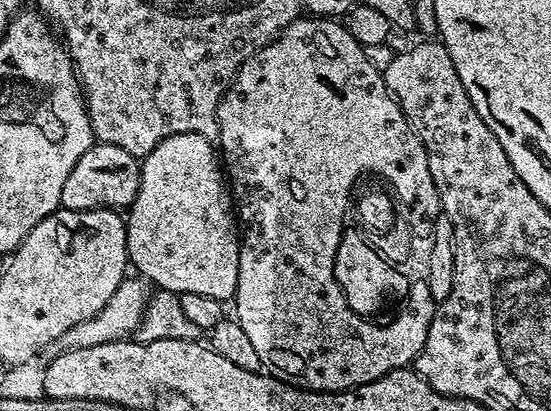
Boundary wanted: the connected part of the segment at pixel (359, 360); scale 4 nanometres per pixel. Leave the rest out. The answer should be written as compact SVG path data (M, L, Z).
M297 17L292 24L284 28L275 39L271 39L267 45L262 49L258 49L252 56L250 56L245 63L238 68L236 76L232 79L232 83L228 86L228 90L224 92L223 97L220 99L220 104L216 110L216 129L218 132L218 151L222 156L222 167L226 172L226 182L230 188L230 198L234 204L235 214L238 216L239 226L242 228L242 234L240 235L240 256L238 257L238 285L236 286L236 293L234 296L234 304L236 303L236 312L234 312L234 318L237 323L242 325L242 330L246 333L246 337L250 337L250 342L254 344L254 353L258 353L261 364L269 372L275 373L277 376L283 378L284 382L292 384L294 387L303 387L306 391L348 391L351 387L357 387L358 385L366 385L370 381L374 381L378 377L388 375L392 371L398 371L407 368L409 365L415 364L418 353L424 350L426 345L426 333L430 329L430 321L434 317L438 303L433 299L428 285L416 286L414 289L410 289L410 295L408 299L403 300L399 304L400 312L393 317L389 323L371 323L371 318L358 315L352 311L350 305L340 296L340 291L336 291L336 283L332 283L332 274L335 272L334 268L331 268L332 264L332 251L336 251L336 231L340 231L340 211L344 211L344 195L348 195L348 188L350 185L354 185L356 182L356 171L360 171L363 167L368 167L372 171L384 171L383 182L389 183L395 188L395 191L399 192L399 195L405 199L405 203L414 212L414 217L418 217L425 221L435 221L440 214L442 214L442 208L440 205L440 194L438 189L434 185L434 177L430 177L430 161L428 160L428 154L426 149L422 145L422 141L416 135L416 130L412 128L408 123L408 118L404 115L404 108L396 104L396 98L388 91L387 85L384 83L384 77L381 68L375 67L374 64L368 60L369 52L359 43L354 41L354 37L348 31L347 26L343 22L337 21L335 18L323 18L323 17Z

